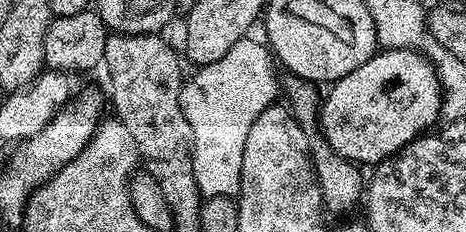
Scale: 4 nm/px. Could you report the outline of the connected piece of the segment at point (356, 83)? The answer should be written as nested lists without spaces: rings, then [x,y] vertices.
[[[382,50],[376,52],[356,72],[348,72],[325,91],[320,102],[320,133],[342,158],[359,164],[377,164],[405,148],[415,138],[425,135],[442,112],[442,85],[434,65],[417,50]]]

